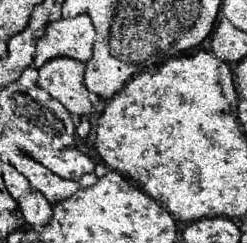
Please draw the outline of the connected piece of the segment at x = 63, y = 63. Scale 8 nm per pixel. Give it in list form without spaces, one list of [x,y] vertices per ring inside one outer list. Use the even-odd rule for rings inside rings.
[[[74,58],[48,60],[38,70],[38,84],[54,100],[62,102],[72,115],[80,117],[92,112],[89,92],[82,82],[82,62]]]

